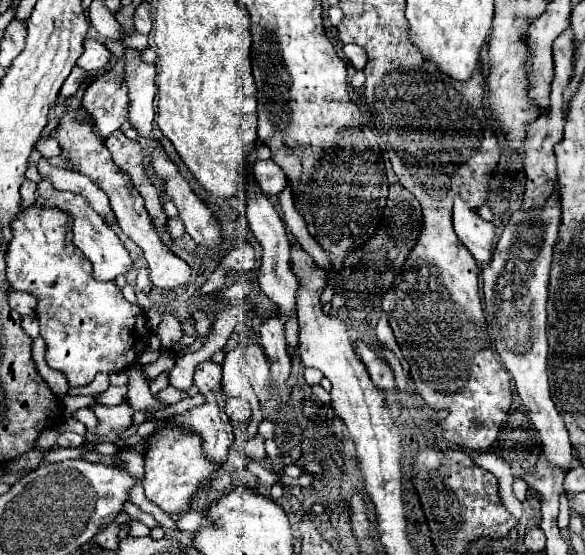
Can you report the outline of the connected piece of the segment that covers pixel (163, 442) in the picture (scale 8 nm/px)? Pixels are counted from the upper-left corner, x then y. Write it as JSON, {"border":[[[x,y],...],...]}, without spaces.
{"border":[[[164,422],[160,424],[160,434],[156,438],[150,436],[146,444],[146,480],[144,480],[144,492],[150,502],[154,502],[158,508],[162,508],[166,514],[184,514],[190,510],[190,504],[196,496],[198,482],[212,472],[212,464],[204,458],[200,450],[202,438],[184,424]]]}

